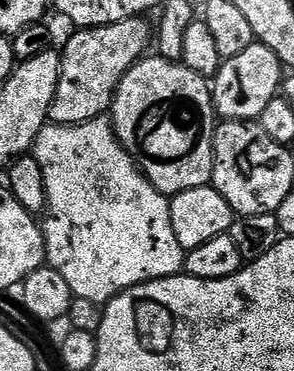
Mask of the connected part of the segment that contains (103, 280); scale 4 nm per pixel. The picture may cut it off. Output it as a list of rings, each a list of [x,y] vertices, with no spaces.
[[[110,119],[87,120],[84,124],[56,124],[49,122],[41,130],[41,134],[37,134],[33,155],[35,161],[41,166],[41,174],[45,174],[45,186],[43,189],[47,192],[47,206],[45,219],[42,221],[41,227],[43,240],[47,244],[46,263],[53,270],[57,270],[57,274],[61,274],[61,278],[65,278],[65,282],[69,282],[72,297],[86,298],[88,302],[97,302],[100,306],[106,306],[117,294],[121,294],[133,286],[144,284],[150,280],[178,276],[184,271],[185,253],[181,242],[177,242],[177,234],[173,234],[170,199],[151,185],[149,178],[143,175],[139,165],[135,163],[135,159],[124,150]]]

